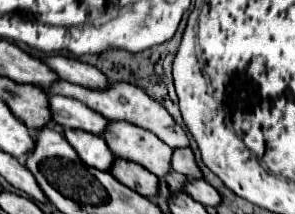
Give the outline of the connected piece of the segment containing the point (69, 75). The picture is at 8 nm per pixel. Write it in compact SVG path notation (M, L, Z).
M51 55L51 57L43 57L41 61L47 67L51 67L51 71L55 71L61 79L79 83L83 87L105 87L109 83L109 79L99 69L83 61L77 61L77 59L69 59L63 55Z

